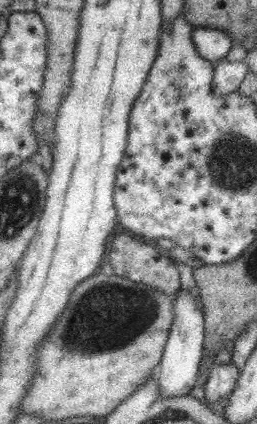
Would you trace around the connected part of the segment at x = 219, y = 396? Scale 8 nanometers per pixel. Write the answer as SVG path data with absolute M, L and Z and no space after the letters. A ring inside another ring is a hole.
M234 363L213 364L210 367L206 382L204 382L204 396L208 403L223 404L229 398L232 388L236 384L239 372Z

